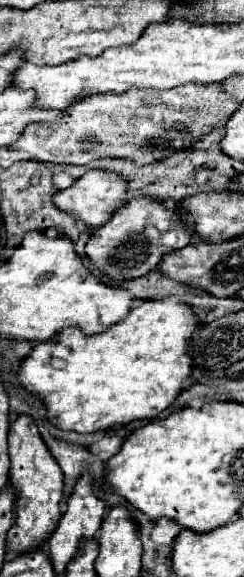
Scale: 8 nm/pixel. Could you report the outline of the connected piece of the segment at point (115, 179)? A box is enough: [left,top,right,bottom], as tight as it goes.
[54,170,128,228]

